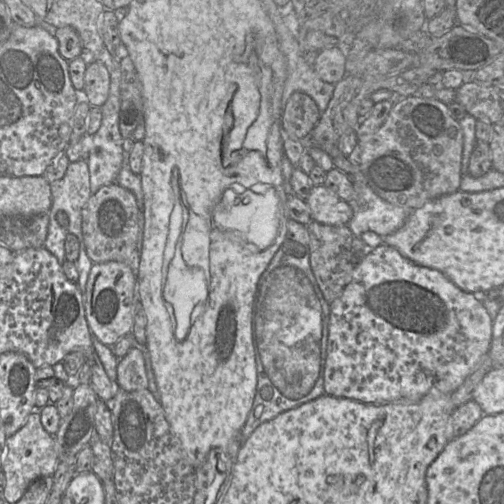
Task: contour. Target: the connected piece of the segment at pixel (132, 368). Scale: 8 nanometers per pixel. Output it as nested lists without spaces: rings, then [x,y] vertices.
[[[132,345],[124,357],[119,358],[116,385],[117,388],[128,392],[148,387],[144,356],[135,345]]]

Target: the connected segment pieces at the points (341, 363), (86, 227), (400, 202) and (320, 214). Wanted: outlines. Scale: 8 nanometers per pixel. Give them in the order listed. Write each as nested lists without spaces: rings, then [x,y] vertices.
[[[383,244],[375,249],[367,249],[367,253],[359,258],[353,269],[349,283],[342,294],[330,304],[328,341],[326,345],[326,362],[324,369],[324,396],[356,400],[359,402],[381,402],[419,397],[430,391],[445,394],[454,392],[481,362],[483,355],[489,352],[491,345],[492,324],[488,312],[480,297],[464,292],[449,278],[438,270],[419,266],[395,248]]]
[[[118,183],[104,184],[91,193],[81,215],[85,251],[91,261],[118,261],[129,264],[137,248],[139,210],[135,195]]]
[[[406,96],[401,99],[397,99],[389,112],[386,120],[383,124],[369,136],[361,137],[358,142],[358,147],[355,153],[355,158],[360,164],[360,170],[366,179],[366,183],[369,187],[386,202],[402,207],[407,211],[412,211],[422,207],[424,204],[437,199],[439,197],[455,193],[459,190],[461,181],[461,161],[463,152],[463,131],[457,121],[449,110],[446,103],[438,100],[437,98],[424,98],[419,96]]]
[[[324,185],[313,186],[307,200],[313,221],[325,225],[346,225],[352,218],[350,204],[333,194]]]

